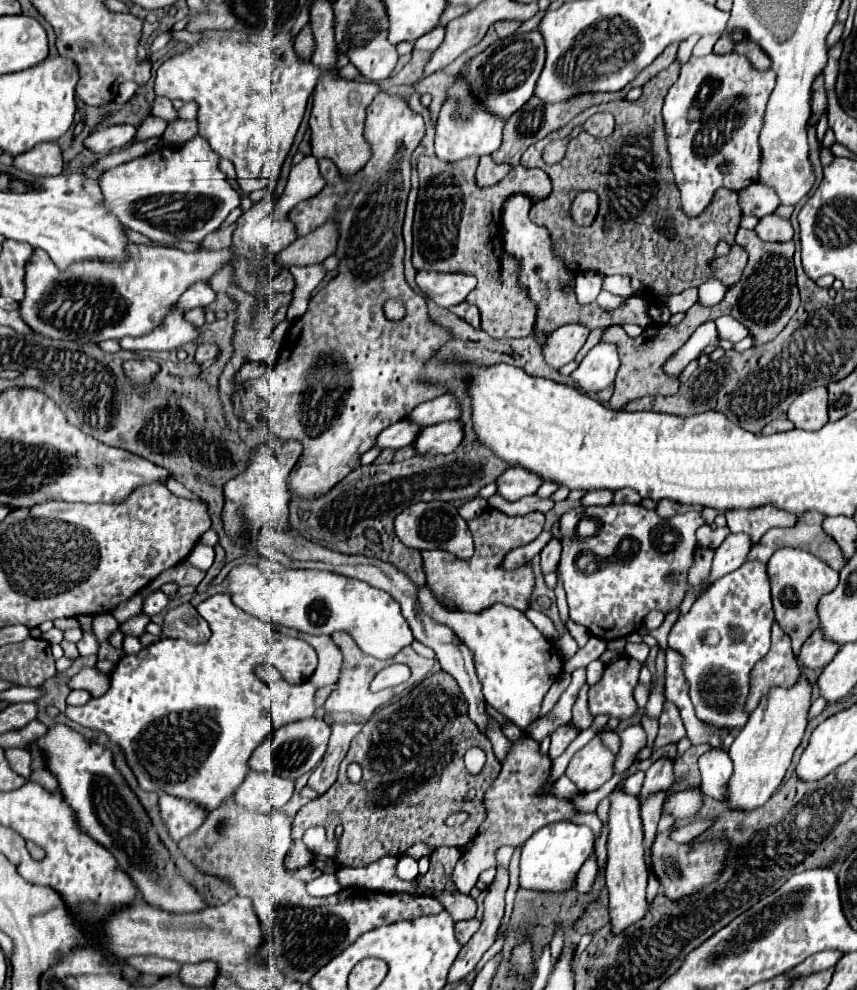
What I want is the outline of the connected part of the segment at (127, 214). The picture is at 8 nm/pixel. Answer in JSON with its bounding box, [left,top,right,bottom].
[102,135,240,245]

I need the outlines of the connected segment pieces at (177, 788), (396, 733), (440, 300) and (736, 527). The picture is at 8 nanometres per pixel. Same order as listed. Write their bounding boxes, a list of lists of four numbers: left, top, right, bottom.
[[66,595,318,813],[285,671,500,870],[416,271,476,309],[726,505,796,543]]

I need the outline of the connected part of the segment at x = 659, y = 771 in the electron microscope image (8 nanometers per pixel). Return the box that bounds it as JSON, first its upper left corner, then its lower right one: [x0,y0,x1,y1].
[640,755,672,801]

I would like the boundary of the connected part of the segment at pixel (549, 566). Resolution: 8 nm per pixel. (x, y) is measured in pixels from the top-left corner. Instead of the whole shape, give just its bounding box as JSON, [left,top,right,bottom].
[540,537,560,575]

